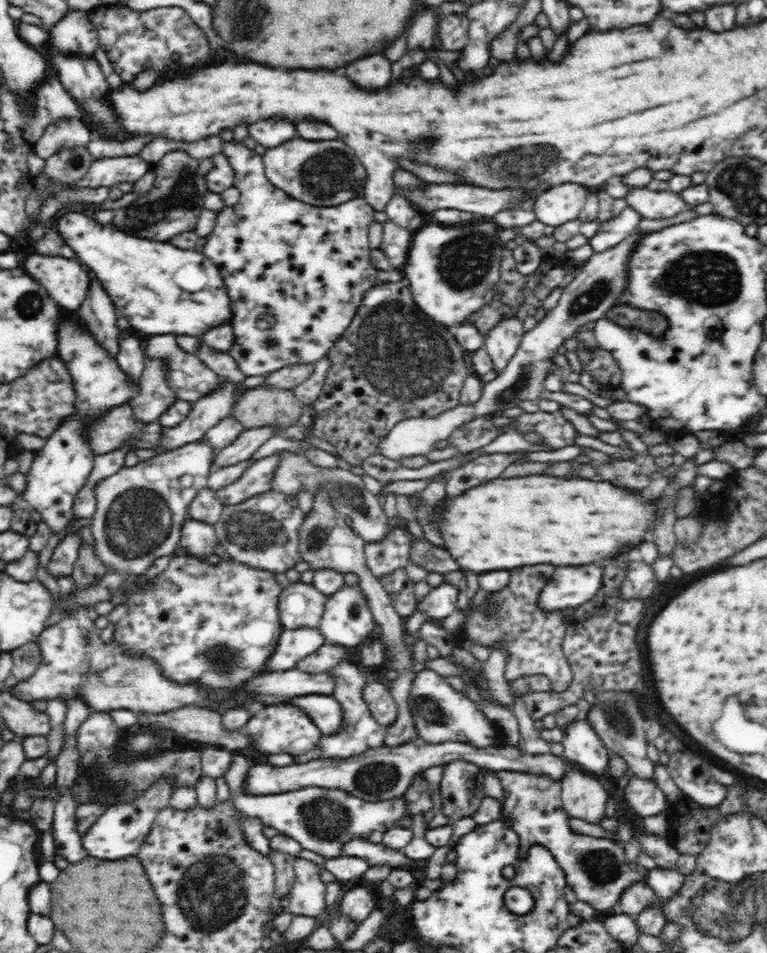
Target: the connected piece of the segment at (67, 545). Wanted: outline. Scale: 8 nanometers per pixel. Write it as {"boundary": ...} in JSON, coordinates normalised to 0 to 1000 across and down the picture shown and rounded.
{"boundary":[[[91,558],[87,560],[70,575],[68,586],[63,591],[63,601],[72,607],[93,604],[107,573],[108,567],[102,559]]]}

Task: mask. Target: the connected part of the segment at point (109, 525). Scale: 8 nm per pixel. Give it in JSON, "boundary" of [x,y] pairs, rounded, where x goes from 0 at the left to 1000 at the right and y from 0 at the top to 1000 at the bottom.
{"boundary":[[[261,462],[257,465],[250,464],[248,466],[240,466],[240,468],[229,470],[229,472],[219,472],[219,474],[203,476],[193,483],[181,484],[181,486],[173,490],[162,489],[156,491],[156,495],[151,495],[151,497],[146,497],[146,499],[130,504],[130,508],[125,508],[125,512],[123,512],[123,519],[125,519],[125,537],[123,537],[123,541],[120,541],[121,549],[117,554],[124,568],[123,579],[130,588],[134,589],[140,597],[149,597],[151,600],[162,602],[163,604],[172,602],[188,603],[203,587],[213,583],[224,584],[227,582],[227,579],[235,574],[236,554],[237,550],[240,550],[240,547],[246,541],[245,536],[248,528],[261,513],[270,511],[269,506],[271,504],[271,498],[279,491],[278,478],[280,475],[282,472],[267,462]]]}

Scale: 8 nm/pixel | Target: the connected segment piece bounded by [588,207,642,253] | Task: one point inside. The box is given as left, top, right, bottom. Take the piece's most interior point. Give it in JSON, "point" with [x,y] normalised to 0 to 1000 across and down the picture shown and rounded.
{"point":[797,243]}

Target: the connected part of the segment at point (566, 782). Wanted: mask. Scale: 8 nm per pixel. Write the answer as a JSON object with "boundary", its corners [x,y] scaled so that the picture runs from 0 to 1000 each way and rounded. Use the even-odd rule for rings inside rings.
{"boundary":[[[746,802],[746,806],[738,810],[738,814],[730,818],[730,823],[734,848],[743,857],[763,860],[769,866],[782,866],[782,860],[791,857],[789,848],[793,833],[782,822],[782,815]]]}

